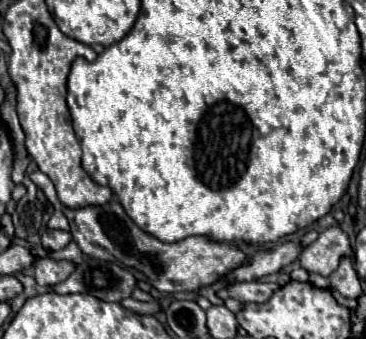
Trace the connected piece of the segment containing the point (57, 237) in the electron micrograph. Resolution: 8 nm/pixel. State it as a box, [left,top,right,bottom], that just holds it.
[42,229,72,249]

